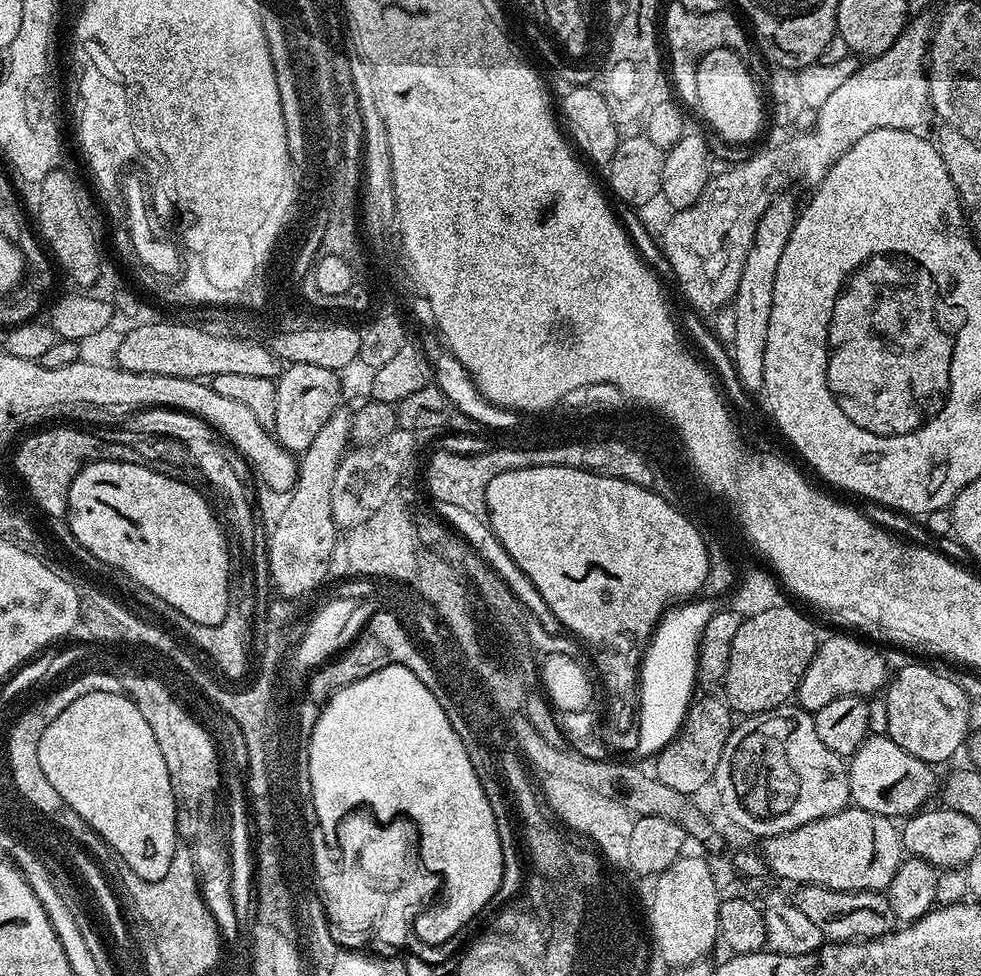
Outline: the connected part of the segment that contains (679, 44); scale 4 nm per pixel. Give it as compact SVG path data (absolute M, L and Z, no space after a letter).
M672 4L669 8L667 5L662 12L662 40L666 45L667 63L668 60L672 63L672 84L677 92L675 95L684 106L695 105L698 94L698 66L701 58L710 54L710 50L729 48L746 62L751 61L753 41L750 36L748 41L743 26L728 12L695 12L684 4Z

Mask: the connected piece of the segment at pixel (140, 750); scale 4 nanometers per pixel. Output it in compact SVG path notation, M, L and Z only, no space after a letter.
M91 692L85 697L80 697L76 702L70 702L70 706L66 706L66 710L62 710L62 714L58 714L58 718L54 718L54 722L46 726L46 730L38 742L38 762L41 763L42 771L46 774L50 786L61 795L67 806L84 820L85 825L95 832L109 849L113 848L120 855L121 862L140 879L140 882L160 881L163 878L171 865L171 860L175 858L175 850L178 845L176 795L172 789L170 774L166 770L166 758L162 758L162 750L158 750L158 738L154 738L154 730L150 730L150 722L146 722L146 718L142 718L142 710L138 710L134 701L119 692L114 694Z

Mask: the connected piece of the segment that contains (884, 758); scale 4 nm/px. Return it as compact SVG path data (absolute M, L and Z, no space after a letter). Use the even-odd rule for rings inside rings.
M887 734L869 735L847 761L846 767L851 803L874 814L907 818L921 811L929 803L927 800L931 798L932 791L938 788L938 776L936 780L932 773L935 772L933 765L914 758L914 754L906 754L906 750L902 750L902 746L898 746L898 742L894 742Z

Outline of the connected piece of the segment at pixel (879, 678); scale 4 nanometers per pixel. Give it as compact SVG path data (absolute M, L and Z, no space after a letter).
M832 636L829 640L819 641L814 658L802 674L802 682L798 686L794 700L799 707L813 714L822 710L834 698L843 696L871 697L871 692L876 692L885 687L890 680L890 668L884 661L880 652L875 652L871 643L855 640L852 636Z

